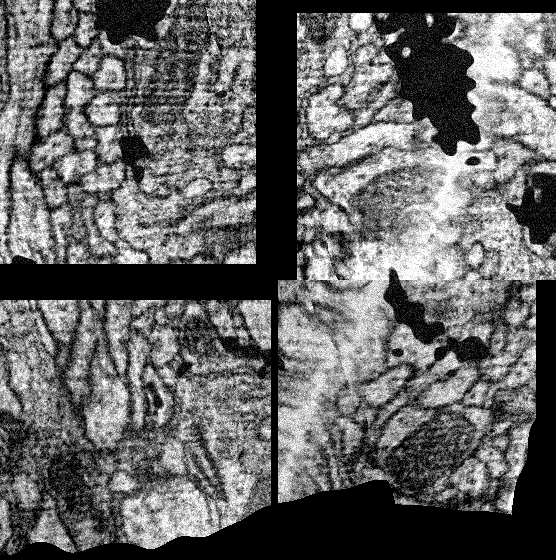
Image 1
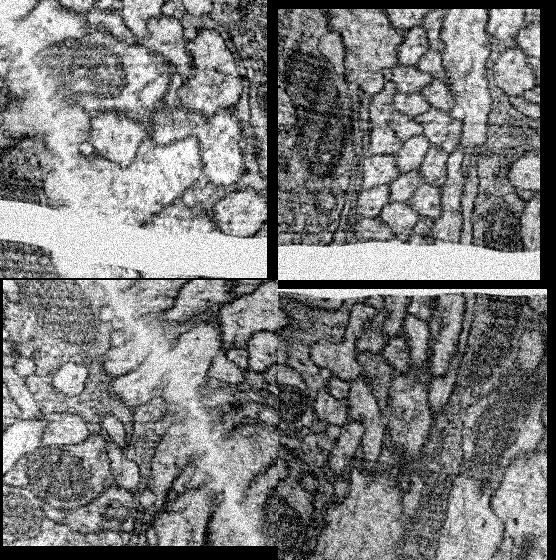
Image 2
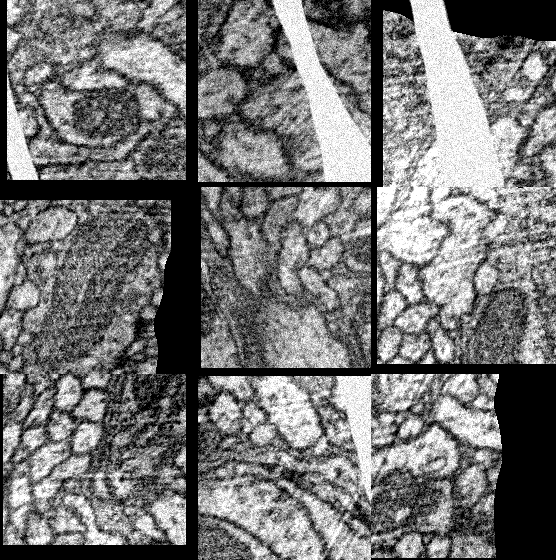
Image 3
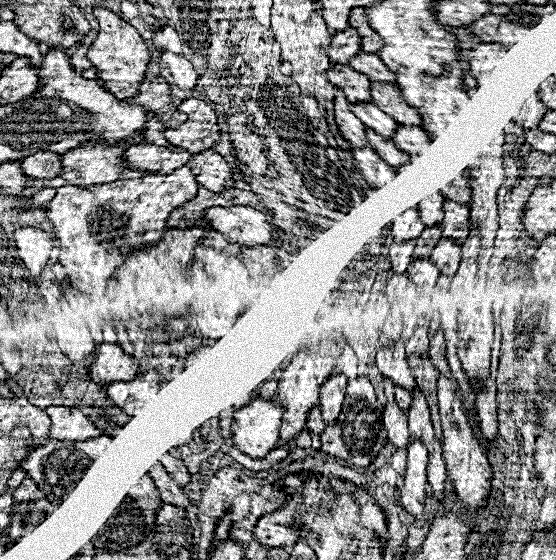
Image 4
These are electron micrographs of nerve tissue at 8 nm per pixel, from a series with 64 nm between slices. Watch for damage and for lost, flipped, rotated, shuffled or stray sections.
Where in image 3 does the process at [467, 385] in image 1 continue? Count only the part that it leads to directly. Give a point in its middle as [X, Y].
[84, 78]

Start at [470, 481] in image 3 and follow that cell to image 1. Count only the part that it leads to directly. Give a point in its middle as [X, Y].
[535, 81]

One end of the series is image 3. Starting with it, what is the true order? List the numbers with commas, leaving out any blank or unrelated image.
3, 2, 4, 1

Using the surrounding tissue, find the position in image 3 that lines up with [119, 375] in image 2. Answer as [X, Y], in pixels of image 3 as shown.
[22, 28]

